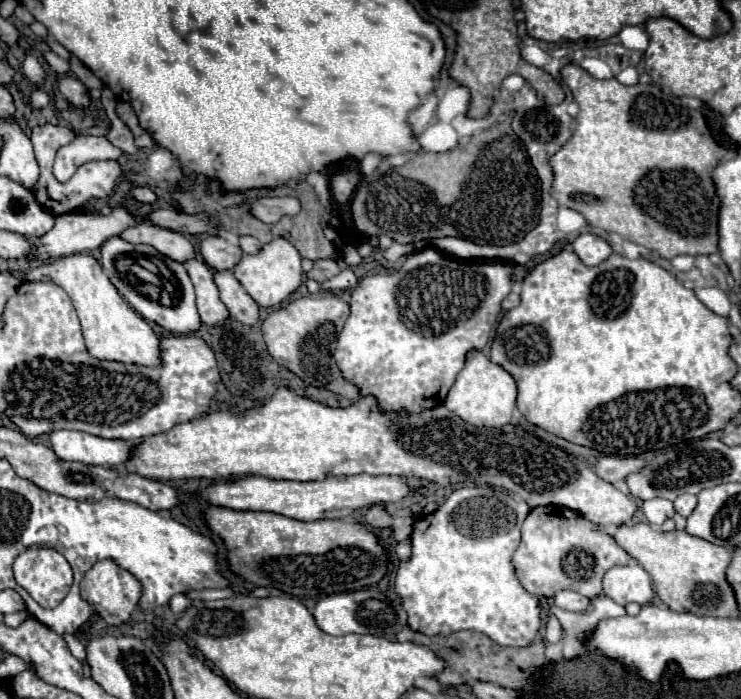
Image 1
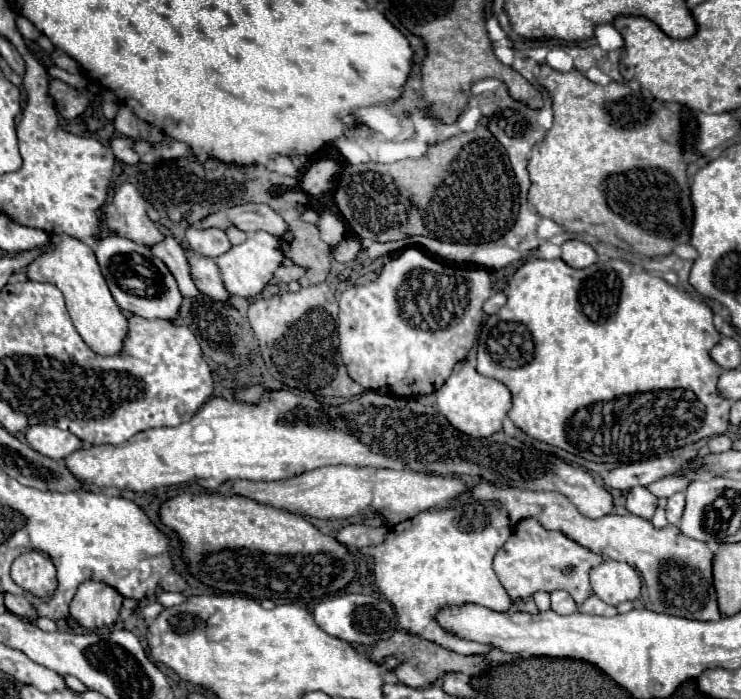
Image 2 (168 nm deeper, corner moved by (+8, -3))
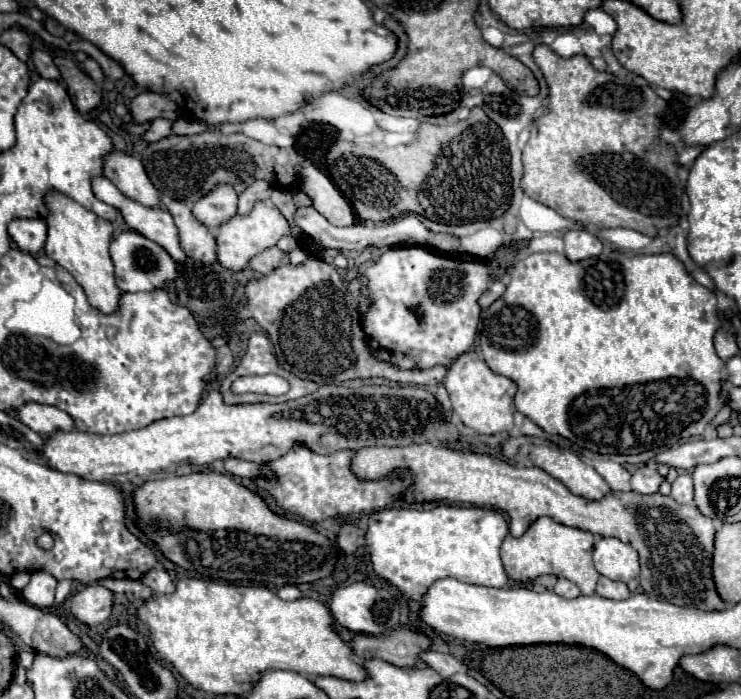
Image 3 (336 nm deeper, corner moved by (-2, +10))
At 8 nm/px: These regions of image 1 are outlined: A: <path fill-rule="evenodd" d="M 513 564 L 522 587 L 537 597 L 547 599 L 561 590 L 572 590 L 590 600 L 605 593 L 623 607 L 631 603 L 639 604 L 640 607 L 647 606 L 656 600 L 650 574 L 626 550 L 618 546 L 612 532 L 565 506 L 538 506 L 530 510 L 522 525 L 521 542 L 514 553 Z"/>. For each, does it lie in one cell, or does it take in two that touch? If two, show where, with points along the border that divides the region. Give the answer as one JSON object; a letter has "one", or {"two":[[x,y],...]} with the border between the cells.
{"A":{"two":[[635,562],[628,565],[614,565],[610,567],[603,575],[603,592]]}}

